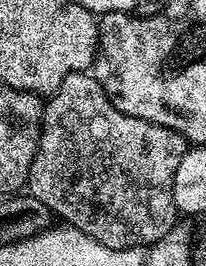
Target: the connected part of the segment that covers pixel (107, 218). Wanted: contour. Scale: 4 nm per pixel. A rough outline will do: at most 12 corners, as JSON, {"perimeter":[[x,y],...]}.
{"perimeter":[[78,71],[26,190],[109,245],[168,233],[187,140]]}

